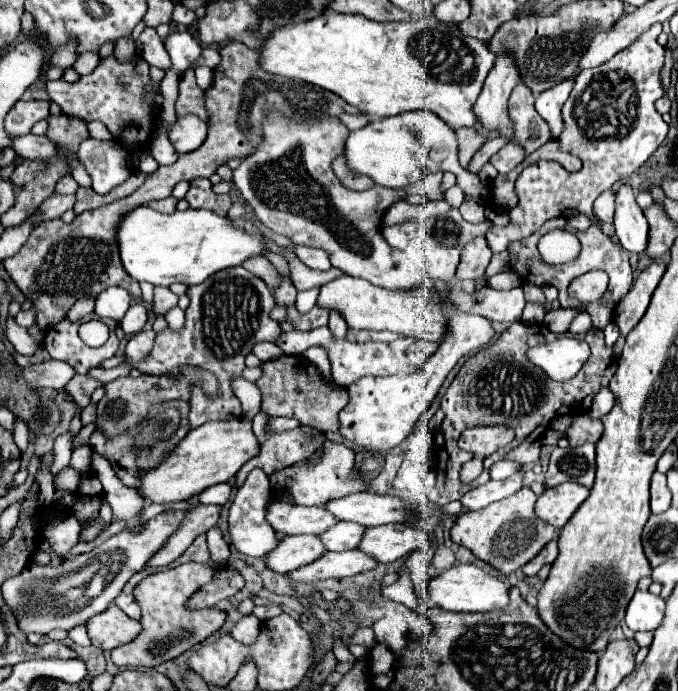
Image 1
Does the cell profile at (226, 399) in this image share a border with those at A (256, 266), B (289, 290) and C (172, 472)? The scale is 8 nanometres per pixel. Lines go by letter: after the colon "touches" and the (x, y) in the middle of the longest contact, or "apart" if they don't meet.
A: touches (257, 277)
B: touches (273, 297)
C: touches (218, 419)

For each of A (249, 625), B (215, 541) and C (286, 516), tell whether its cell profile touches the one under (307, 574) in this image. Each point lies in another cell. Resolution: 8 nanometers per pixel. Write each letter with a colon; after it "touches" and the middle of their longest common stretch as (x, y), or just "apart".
A: apart
B: apart
C: apart

